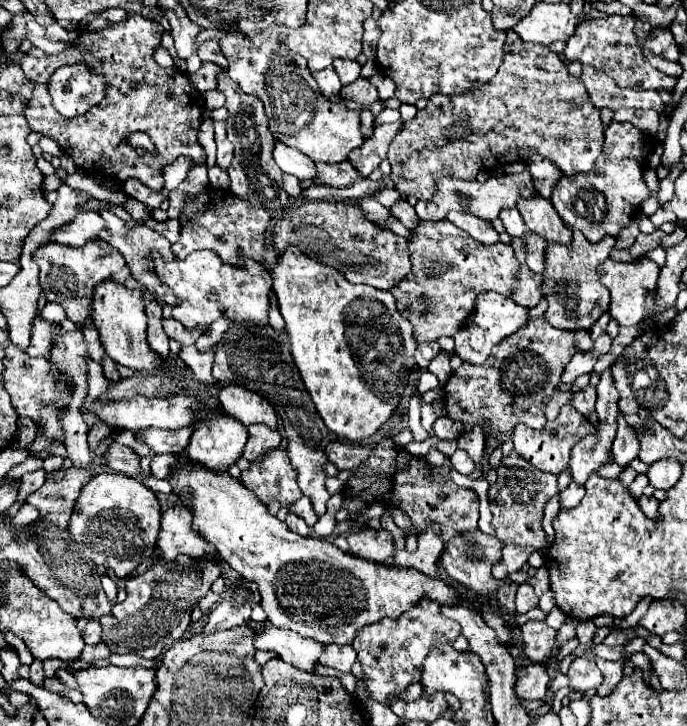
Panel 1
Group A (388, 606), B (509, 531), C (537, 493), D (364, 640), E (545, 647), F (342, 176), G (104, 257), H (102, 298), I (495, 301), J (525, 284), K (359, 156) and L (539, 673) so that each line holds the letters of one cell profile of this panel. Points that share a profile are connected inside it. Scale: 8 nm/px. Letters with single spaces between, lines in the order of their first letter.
A
B C
D
E
F
G
H
I
J
K
L

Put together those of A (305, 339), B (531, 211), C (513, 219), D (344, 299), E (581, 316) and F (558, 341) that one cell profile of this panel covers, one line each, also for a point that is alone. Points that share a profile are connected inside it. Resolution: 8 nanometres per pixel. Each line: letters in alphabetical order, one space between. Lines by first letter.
A D
B
C
E
F

